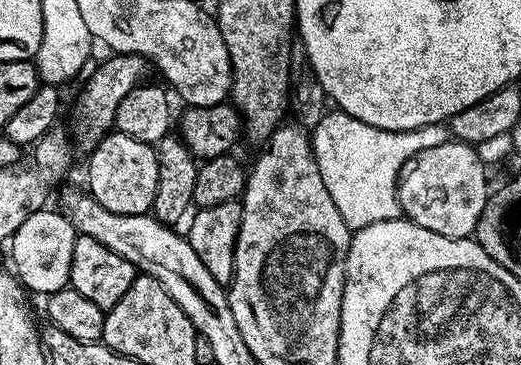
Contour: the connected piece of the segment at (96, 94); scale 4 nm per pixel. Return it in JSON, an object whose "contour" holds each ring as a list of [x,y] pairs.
{"contour":[[[112,53],[107,56],[109,59],[104,59],[96,68],[91,68],[92,76],[84,83],[84,88],[80,91],[80,96],[76,99],[76,108],[72,111],[72,129],[71,134],[74,136],[74,147],[77,152],[90,153],[104,140],[105,135],[113,130],[116,122],[116,110],[122,101],[122,97],[126,97],[126,93],[130,93],[130,89],[141,86],[145,82],[144,74],[150,71],[149,64],[142,58],[141,55],[121,55]]]}

